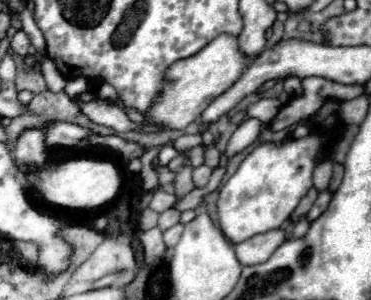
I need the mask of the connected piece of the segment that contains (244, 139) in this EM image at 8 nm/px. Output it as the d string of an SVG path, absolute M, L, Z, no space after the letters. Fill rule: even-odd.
M247 118L247 120L235 130L235 134L231 136L231 140L229 140L229 144L227 144L227 156L233 156L233 154L237 154L239 150L243 150L245 146L249 146L249 144L257 138L259 128L261 128L261 122L259 122L259 120Z

